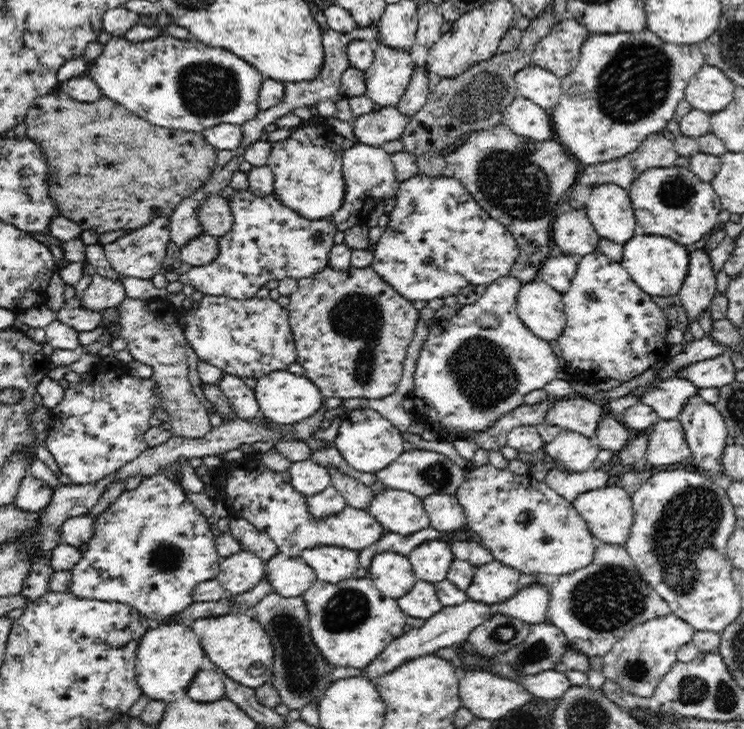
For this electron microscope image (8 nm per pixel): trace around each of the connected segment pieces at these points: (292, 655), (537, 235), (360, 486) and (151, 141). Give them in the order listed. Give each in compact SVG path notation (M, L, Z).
M275 591L267 594L252 612L263 625L274 646L274 672L270 682L281 695L282 703L291 710L300 711L306 704L319 703L326 693L331 668L320 650L312 644L310 630L306 624L306 603L302 596L286 598Z
M500 124L467 135L458 146L458 150L445 156L445 164L446 167L438 178L458 180L491 218L500 222L512 233L519 254L508 275L523 284L534 281L543 262L550 256L550 239L557 213L563 207L565 199L569 197L572 187L578 182L578 162L574 162L574 158L566 154L564 146L557 139L554 142L538 142L518 136L510 130L510 127Z
M328 468L330 484L341 492L341 495L354 508L364 509L375 497L372 489L364 483L346 475L340 468Z
M62 90L52 92L38 97L34 101L34 104L28 109L28 114L24 121L27 126L25 136L33 138L33 140L40 143L42 151L46 154L46 161L50 164L50 195L54 195L54 201L56 201L57 207L62 211L62 217L80 225L82 231L94 231L98 235L115 230L127 230L130 232L147 226L159 215L168 215L170 217L176 206L182 203L184 198L195 194L198 189L209 181L210 174L212 174L217 162L218 150L205 139L202 133L150 124L147 120L130 112L125 106L103 95L100 97L100 100L89 103L74 100Z

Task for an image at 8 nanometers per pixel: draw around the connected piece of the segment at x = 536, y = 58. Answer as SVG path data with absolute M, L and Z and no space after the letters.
M564 17L542 38L531 54L532 65L552 71L563 78L579 58L582 42L591 32L574 18Z

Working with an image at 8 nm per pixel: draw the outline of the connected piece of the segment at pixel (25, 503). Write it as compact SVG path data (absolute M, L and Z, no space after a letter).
M28 474L23 478L16 498L11 503L21 511L38 513L50 504L52 494L52 489L42 480Z

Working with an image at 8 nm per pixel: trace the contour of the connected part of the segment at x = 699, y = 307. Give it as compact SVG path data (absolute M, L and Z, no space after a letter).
M700 249L691 252L689 271L679 292L690 323L699 322L700 316L709 310L716 293L716 273L710 265L708 253Z

